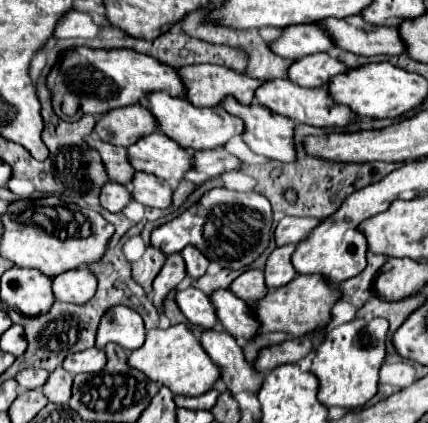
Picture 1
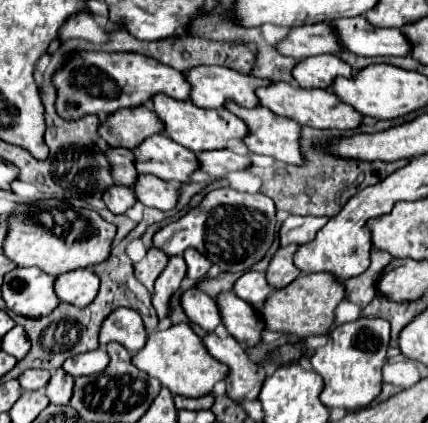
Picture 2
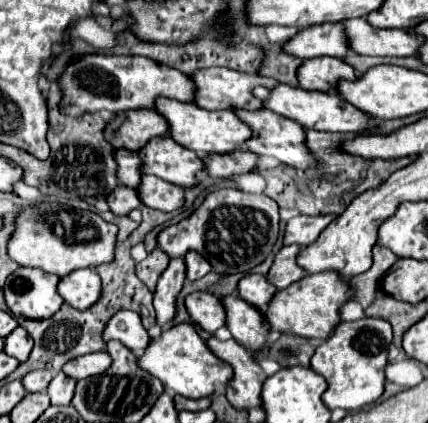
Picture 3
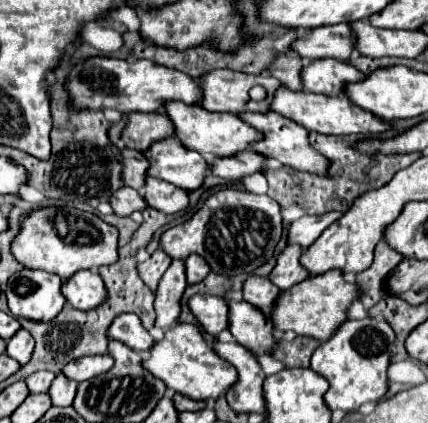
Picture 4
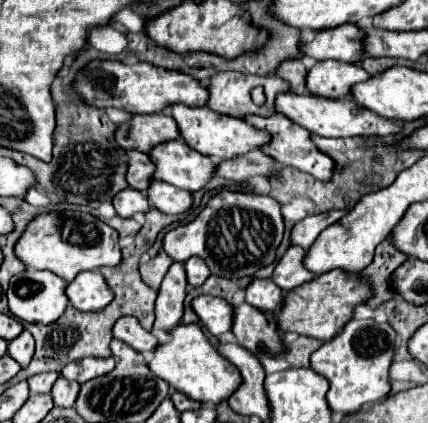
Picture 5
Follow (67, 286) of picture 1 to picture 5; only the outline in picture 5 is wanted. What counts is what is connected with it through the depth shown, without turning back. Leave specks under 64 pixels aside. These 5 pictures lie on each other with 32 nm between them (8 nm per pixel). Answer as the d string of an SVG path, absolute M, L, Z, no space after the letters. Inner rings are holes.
M98 270L80 272L64 292L70 304L82 312L96 312L112 300L112 292Z

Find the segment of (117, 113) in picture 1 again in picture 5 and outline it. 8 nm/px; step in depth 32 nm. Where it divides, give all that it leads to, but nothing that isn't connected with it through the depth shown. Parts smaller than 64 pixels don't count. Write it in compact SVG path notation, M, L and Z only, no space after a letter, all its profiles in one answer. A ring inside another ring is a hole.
M134 114L126 124L126 136L118 136L116 144L126 150L148 152L156 144L178 138L176 122L170 114Z

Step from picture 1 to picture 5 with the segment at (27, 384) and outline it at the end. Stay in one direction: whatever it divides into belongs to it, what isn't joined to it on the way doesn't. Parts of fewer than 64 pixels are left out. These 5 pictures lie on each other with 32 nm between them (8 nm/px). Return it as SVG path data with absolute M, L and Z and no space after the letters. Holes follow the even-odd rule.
M42 372L42 374L34 374L28 378L28 386L30 386L30 394L42 394L42 392L50 392L52 384L56 382L58 374L56 372Z

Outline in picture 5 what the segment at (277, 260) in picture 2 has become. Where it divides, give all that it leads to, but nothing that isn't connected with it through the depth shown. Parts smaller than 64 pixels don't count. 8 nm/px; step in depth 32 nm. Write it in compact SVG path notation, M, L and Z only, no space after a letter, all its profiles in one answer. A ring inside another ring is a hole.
M290 246L284 252L284 256L278 260L272 274L272 282L276 282L284 292L314 278L314 274L304 268L302 258L304 258L304 250L300 246Z

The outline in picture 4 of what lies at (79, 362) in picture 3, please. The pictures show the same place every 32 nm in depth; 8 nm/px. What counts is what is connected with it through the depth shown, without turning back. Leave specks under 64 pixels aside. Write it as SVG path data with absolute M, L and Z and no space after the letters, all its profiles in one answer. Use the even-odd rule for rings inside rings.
M94 354L94 356L84 356L80 360L72 360L64 366L64 376L68 376L70 380L88 380L92 376L100 376L104 372L108 372L108 368L112 368L114 360L110 354Z

